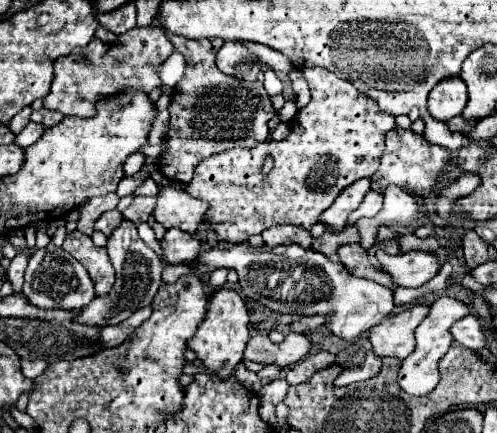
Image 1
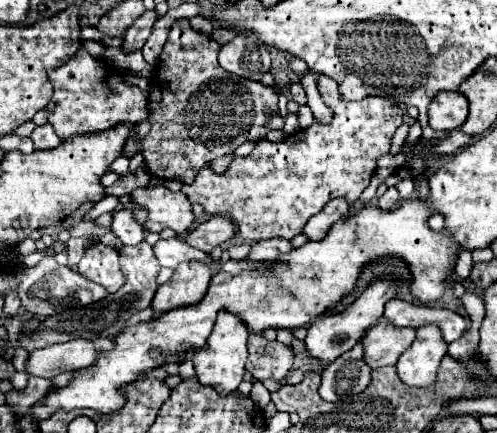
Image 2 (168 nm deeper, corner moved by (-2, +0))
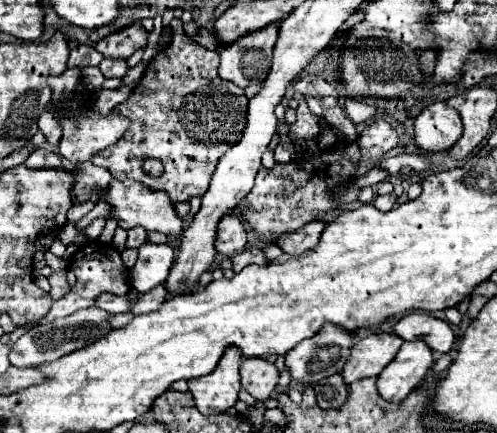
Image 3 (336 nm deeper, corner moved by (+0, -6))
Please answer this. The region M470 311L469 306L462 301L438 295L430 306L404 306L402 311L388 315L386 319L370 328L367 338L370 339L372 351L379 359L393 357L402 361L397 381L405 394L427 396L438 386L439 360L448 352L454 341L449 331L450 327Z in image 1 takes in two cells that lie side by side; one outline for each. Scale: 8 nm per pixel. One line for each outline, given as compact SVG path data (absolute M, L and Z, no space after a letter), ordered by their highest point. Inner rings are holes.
M440 295L436 296L436 300L429 307L428 315L424 317L415 331L416 349L404 360L401 360L402 364L397 377L402 391L411 396L427 396L438 386L440 380L439 360L448 352L454 341L449 331L450 327L471 311L469 306L462 301Z
M426 305L404 306L402 311L394 312L382 319L379 324L370 328L367 338L370 339L372 351L379 359L384 357L408 357L416 349L415 331L430 307Z

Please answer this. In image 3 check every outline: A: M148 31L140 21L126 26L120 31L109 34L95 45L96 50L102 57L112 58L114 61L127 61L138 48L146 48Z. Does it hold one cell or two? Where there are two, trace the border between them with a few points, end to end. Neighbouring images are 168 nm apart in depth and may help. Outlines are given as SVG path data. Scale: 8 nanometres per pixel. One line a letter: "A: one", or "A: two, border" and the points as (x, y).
A: one

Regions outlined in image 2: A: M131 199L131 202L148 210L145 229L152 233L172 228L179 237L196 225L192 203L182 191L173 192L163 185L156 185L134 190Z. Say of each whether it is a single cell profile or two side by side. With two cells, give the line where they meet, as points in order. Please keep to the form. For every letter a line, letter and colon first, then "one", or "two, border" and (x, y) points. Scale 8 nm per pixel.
A: one

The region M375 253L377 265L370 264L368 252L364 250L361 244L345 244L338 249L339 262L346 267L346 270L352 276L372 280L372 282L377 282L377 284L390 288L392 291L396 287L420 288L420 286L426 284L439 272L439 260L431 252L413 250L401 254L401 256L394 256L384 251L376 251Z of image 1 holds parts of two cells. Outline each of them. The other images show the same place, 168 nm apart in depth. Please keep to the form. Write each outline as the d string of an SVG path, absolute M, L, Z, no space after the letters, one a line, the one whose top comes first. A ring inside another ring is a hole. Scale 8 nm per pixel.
M345 244L338 249L338 254L339 262L346 267L346 270L352 276L372 280L372 282L377 282L377 284L390 288L392 291L396 288L391 283L389 275L381 272L378 265L370 264L368 261L368 252L364 250L361 244Z
M413 250L401 256L384 251L375 253L380 271L389 275L396 287L420 288L439 272L439 260L431 252Z

